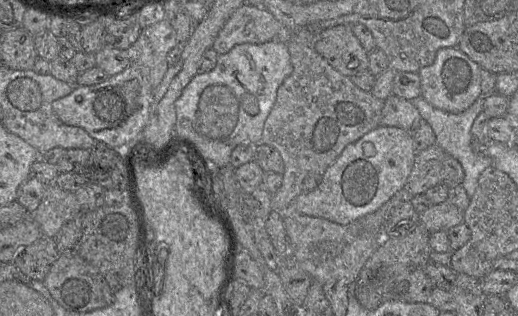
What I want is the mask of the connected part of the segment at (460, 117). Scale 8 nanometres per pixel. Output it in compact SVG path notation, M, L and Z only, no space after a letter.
M422 96L409 100L420 112L421 117L432 127L436 135L436 144L461 163L465 173L464 180L461 184L465 188L469 199L471 199L477 189L478 179L481 173L493 164L492 158L485 154L487 145L477 145L477 147L474 147L471 134L471 127L477 116L483 110L485 98L484 96L478 97L467 110L459 114L438 109L427 102Z

